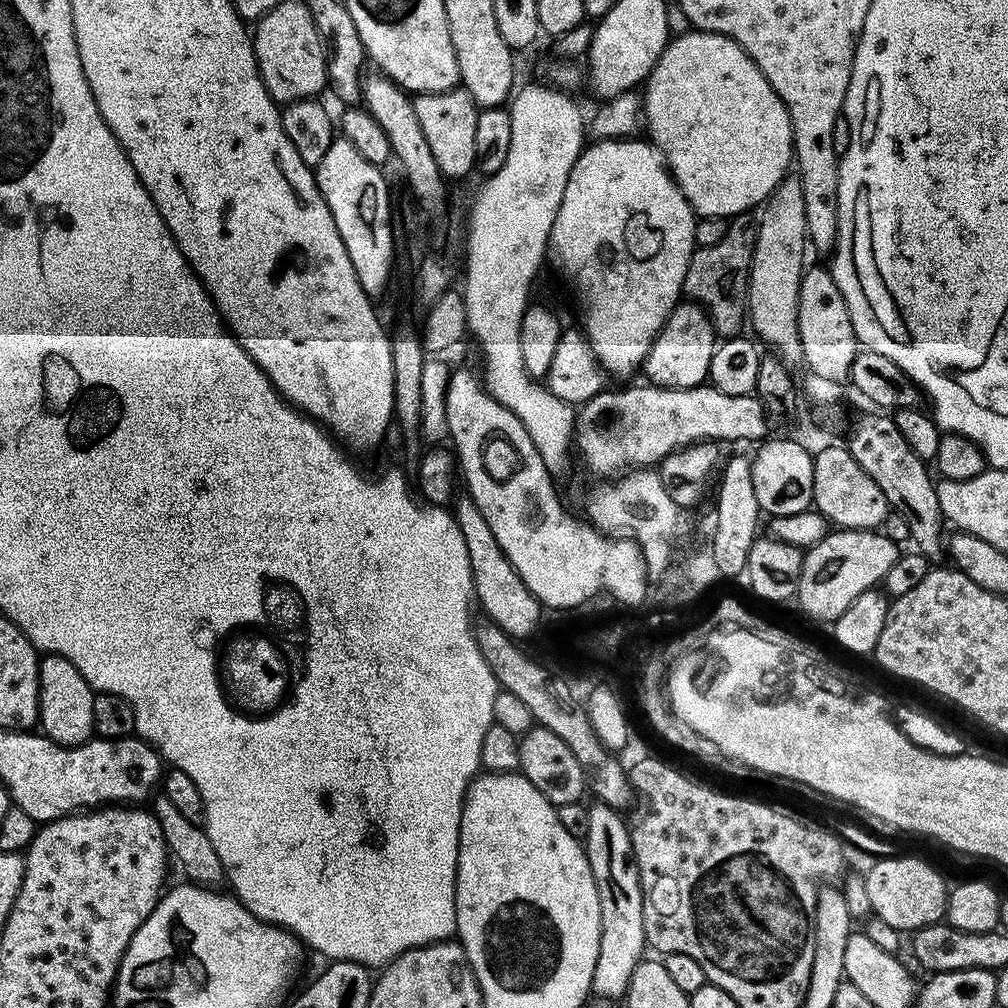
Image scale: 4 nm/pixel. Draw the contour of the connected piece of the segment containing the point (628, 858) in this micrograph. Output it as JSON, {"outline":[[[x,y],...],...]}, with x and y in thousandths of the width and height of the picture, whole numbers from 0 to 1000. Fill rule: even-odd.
{"outline":[[[594,796],[588,799],[583,802],[585,819],[577,834],[595,896],[595,934],[593,954],[587,967],[587,984],[595,988],[618,989],[631,957],[641,948],[639,888],[633,859],[630,857],[624,818],[619,818],[619,813],[615,811],[618,809],[605,799]]]}

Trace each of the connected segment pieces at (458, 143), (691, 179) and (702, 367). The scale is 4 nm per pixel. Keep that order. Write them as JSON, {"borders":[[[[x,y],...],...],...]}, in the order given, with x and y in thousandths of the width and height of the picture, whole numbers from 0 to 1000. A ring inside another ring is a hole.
{"borders":[[[[453,85],[447,91],[418,91],[409,100],[411,113],[415,113],[415,125],[427,141],[427,153],[435,161],[437,172],[441,177],[460,175],[472,167],[470,153],[470,133],[474,125],[474,105],[470,97],[459,85]]],[[[682,30],[676,36],[668,35],[663,41],[663,45],[657,50],[649,69],[643,74],[637,89],[637,102],[639,104],[638,126],[643,127],[642,138],[659,155],[659,162],[663,164],[663,169],[667,173],[671,184],[677,188],[677,192],[685,200],[688,210],[691,215],[695,214],[717,214],[725,216],[734,214],[737,210],[746,210],[753,207],[758,199],[765,194],[771,185],[783,174],[788,163],[788,152],[786,150],[786,122],[784,113],[780,105],[772,97],[772,93],[760,81],[756,69],[747,60],[735,50],[734,45],[722,36],[717,36],[711,32],[696,32],[693,30]]],[[[675,300],[664,312],[659,325],[637,358],[637,369],[656,385],[691,385],[703,376],[706,352],[712,344],[710,326],[702,311],[689,300]]]]}

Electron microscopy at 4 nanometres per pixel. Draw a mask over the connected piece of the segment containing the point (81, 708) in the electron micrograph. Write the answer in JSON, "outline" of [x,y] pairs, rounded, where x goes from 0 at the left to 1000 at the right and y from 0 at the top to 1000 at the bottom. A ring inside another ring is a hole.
{"outline":[[[45,650],[40,657],[40,712],[43,729],[54,736],[72,742],[92,733],[93,684],[74,661],[61,651]]]}

